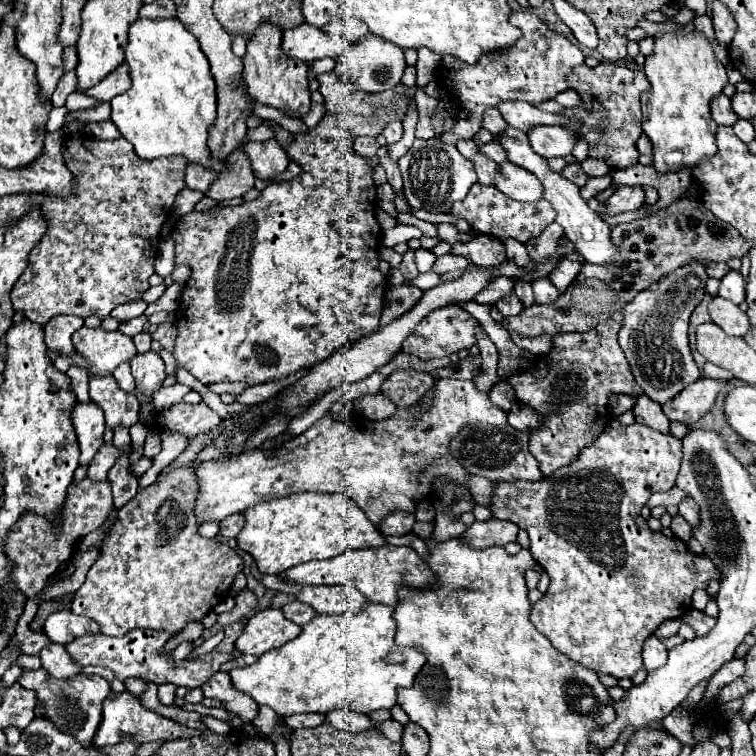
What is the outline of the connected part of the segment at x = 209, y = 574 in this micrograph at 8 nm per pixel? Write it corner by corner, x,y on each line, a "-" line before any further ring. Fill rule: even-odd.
194,460
184,468
166,466
156,482
142,488
130,502
126,502
110,532
100,544
100,556
86,574
84,584
76,592
72,602
72,612
80,616
94,618
100,624
102,634
126,634
134,628
166,630
176,634
184,630
188,622
200,622
214,604
224,600
224,592
230,594
230,586
238,572
242,572
244,562
236,550
220,542
218,536
200,536
200,520
196,520
196,492
200,492
200,482
196,480
196,468
200,460

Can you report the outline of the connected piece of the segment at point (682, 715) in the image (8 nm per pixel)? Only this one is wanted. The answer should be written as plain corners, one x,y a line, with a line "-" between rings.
681,706
676,707
662,720
663,727
681,743
694,747
696,742
692,738
693,725
691,725
689,713

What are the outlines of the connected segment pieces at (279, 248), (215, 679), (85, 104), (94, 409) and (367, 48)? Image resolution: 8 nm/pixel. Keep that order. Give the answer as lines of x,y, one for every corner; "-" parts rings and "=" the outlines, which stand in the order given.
324,116
320,124
308,134
294,136
294,142
286,148
288,158
302,164
302,174
290,182
270,184
262,190
262,194
252,200
244,202
240,206
224,206
224,208
210,208
204,212
192,210
190,214
184,214
176,226
172,228
172,238
176,240
176,256
174,264
184,264
192,270
192,276
188,278
180,308
176,312
178,320
178,338
174,346
174,358
180,366
184,366
190,374
194,374
202,384
214,384
214,382
244,382
248,386
266,384
274,380
284,380
290,374
296,374
298,370
312,368
316,362
328,358
336,348
344,344
352,344
354,340
372,334
380,326
380,316
384,308
384,292
386,292
386,276
380,272
378,264
378,248
380,248
380,224
376,220
377,207
376,185
372,180
372,166
366,164
366,160
356,154
354,150
354,136
340,128
336,122
336,116
=
216,672
202,686
202,692
206,698
218,698
228,712
238,714
244,722
252,722
258,716
258,704
246,692
240,692
226,672
=
74,92
74,94
70,94
68,96
68,100
66,100
66,108
70,110
70,112
76,112
76,110
88,110
88,108
92,108
92,106
100,106
102,102
100,100
92,100
92,96
84,96
84,94
80,94
80,92
=
76,404
74,412
74,430
78,434
78,444
80,444
80,466
88,466
100,446
104,444
104,412
94,404
=
368,34
362,42
352,44
352,48
348,48
348,52
344,52
338,58
334,72
344,84
350,84
356,90
362,90
362,92
368,92
368,94
376,94
376,92
390,90
396,82
400,82
406,66
402,48
398,48
396,44
392,44
384,38

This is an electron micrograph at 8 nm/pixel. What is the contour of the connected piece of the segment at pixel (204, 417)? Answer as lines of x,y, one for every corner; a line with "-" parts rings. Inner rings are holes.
182,401
156,414
156,426
160,430
180,432
182,436
190,436
190,438
218,426
220,420
222,418
203,401
194,405

